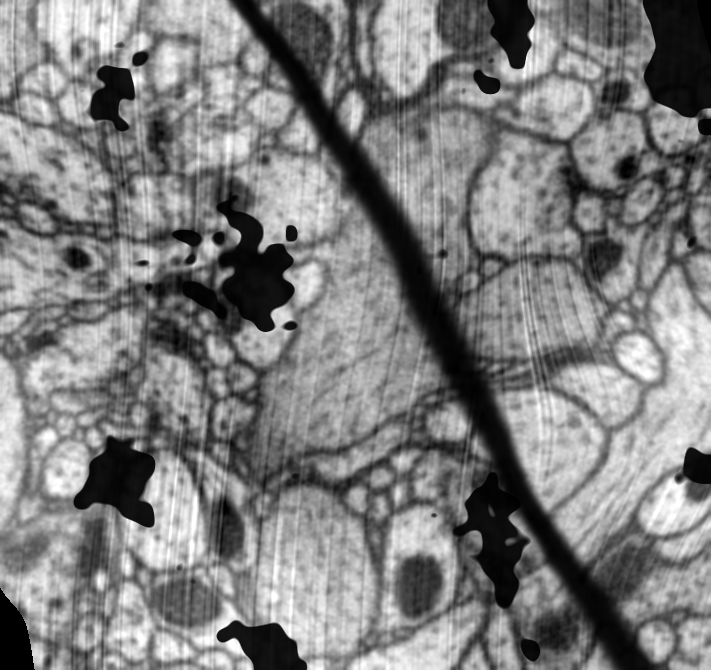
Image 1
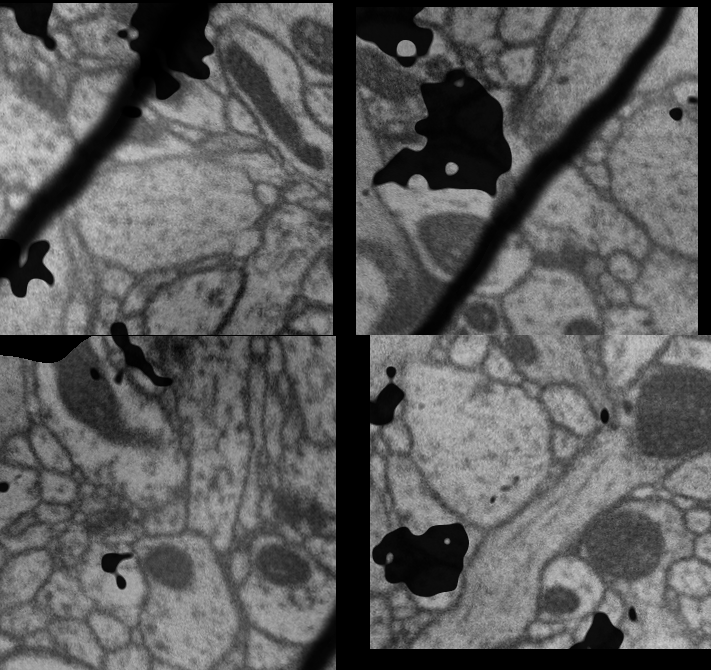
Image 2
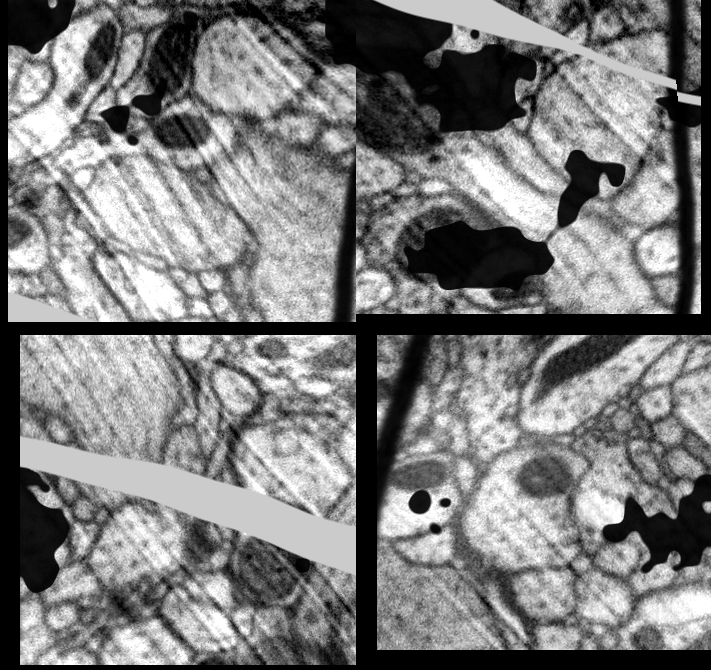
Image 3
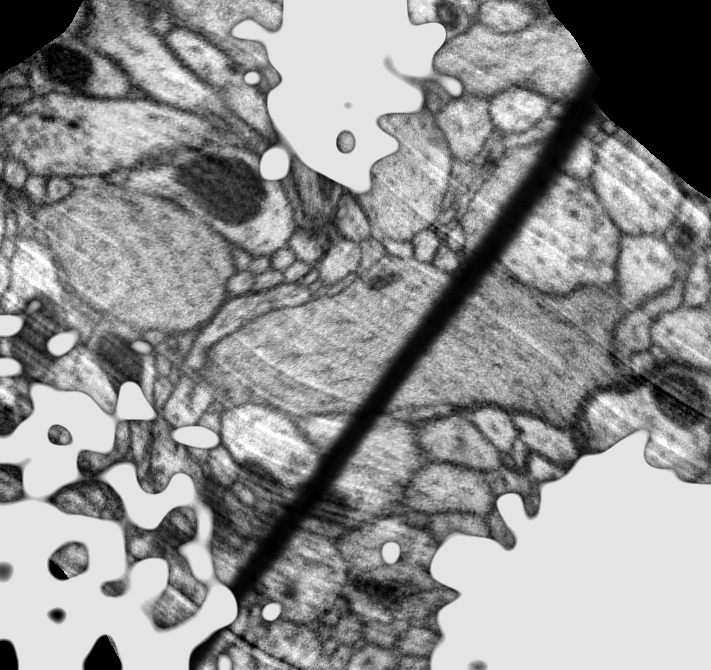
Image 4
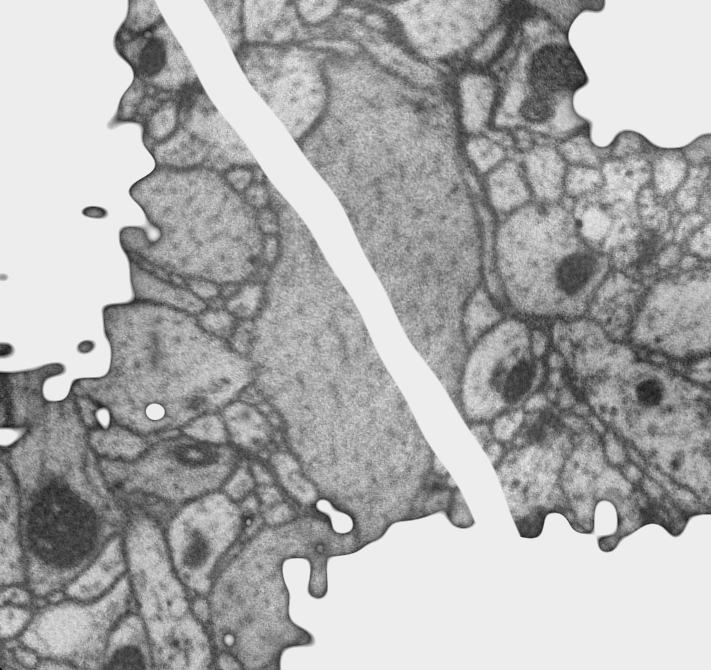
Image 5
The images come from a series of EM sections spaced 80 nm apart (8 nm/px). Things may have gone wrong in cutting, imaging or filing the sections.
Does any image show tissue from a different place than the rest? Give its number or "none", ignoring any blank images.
none

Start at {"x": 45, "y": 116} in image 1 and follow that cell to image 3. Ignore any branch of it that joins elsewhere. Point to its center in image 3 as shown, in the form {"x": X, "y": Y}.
{"x": 668, "y": 368}

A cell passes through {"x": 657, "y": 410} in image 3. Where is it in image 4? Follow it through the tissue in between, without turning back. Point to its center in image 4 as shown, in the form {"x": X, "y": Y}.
{"x": 373, "y": 667}

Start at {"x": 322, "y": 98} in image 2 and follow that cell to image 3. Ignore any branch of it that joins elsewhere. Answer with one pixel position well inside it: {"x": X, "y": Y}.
{"x": 36, "y": 79}

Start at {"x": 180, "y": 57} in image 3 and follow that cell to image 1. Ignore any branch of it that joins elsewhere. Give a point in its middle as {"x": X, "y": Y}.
{"x": 187, "y": 602}

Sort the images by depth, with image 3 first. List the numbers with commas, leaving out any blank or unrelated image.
3, 2, 5, 1, 4

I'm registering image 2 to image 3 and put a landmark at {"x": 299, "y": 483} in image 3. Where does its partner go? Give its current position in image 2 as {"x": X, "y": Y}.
{"x": 426, "y": 198}

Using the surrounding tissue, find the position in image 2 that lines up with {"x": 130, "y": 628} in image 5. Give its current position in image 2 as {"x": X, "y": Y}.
{"x": 322, "y": 294}

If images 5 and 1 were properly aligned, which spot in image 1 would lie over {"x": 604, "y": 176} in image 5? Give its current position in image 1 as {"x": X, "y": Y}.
{"x": 256, "y": 91}

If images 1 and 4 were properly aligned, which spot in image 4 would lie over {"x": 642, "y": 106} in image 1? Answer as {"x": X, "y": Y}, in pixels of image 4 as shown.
{"x": 691, "y": 207}

